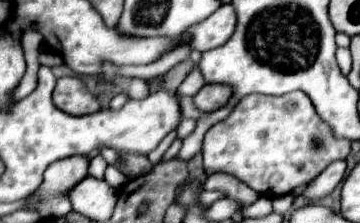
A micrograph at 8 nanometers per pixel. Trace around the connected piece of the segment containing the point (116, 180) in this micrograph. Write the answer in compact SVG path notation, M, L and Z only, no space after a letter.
M108 166L105 175L104 180L113 187L118 187L121 185L124 185L127 181L127 177L122 174L118 169L116 169L113 166Z

